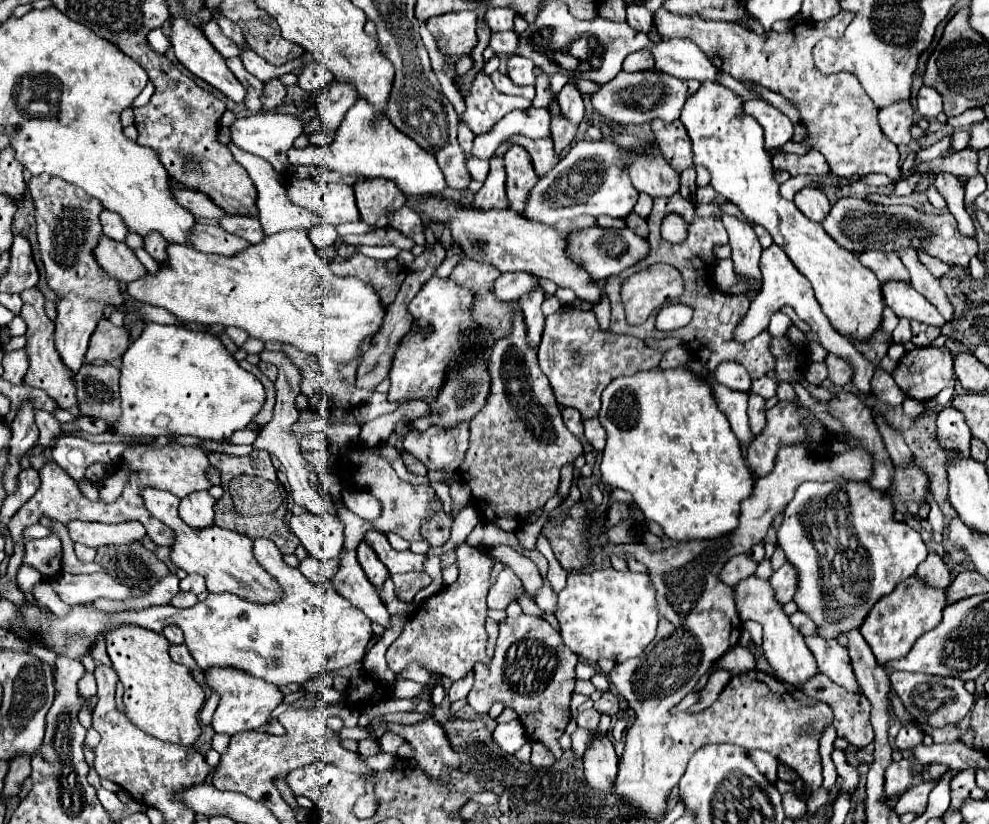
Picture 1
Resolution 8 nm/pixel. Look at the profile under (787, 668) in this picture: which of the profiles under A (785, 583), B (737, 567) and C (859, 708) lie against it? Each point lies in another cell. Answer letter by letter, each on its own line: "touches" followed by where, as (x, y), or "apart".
A: touches (774, 593)
B: touches (743, 579)
C: touches (808, 678)

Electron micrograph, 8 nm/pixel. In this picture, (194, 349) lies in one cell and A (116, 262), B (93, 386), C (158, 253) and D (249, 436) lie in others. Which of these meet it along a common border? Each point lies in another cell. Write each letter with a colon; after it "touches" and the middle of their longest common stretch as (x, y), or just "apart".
A: apart
B: touches (119, 399)
C: apart
D: touches (236, 430)

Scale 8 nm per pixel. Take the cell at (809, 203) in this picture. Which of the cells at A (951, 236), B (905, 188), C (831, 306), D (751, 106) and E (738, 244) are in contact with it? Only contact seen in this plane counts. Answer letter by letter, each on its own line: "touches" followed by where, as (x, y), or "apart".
A: touches (827, 213)
B: apart
C: touches (804, 213)
D: apart
E: apart

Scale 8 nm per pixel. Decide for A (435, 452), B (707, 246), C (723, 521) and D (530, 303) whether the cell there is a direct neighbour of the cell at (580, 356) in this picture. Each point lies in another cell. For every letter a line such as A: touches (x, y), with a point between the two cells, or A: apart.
A: apart
B: touches (627, 334)
C: touches (619, 377)
D: touches (541, 333)

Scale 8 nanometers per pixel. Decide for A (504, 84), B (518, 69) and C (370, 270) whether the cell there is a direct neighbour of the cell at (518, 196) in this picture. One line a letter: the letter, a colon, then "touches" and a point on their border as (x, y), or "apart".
A: apart
B: apart
C: apart

